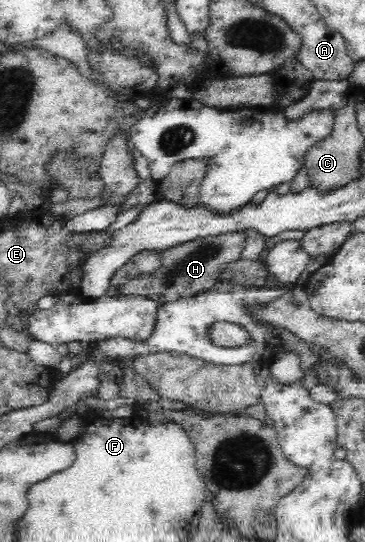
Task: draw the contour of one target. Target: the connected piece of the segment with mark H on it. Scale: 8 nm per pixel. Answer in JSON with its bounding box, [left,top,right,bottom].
[111,232,244,306]

